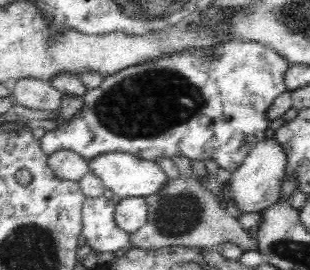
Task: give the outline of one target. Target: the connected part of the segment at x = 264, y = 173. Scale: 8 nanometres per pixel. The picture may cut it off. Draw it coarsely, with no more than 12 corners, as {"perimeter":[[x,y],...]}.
{"perimeter":[[258,142],[223,184],[238,216],[278,201],[285,153]]}

